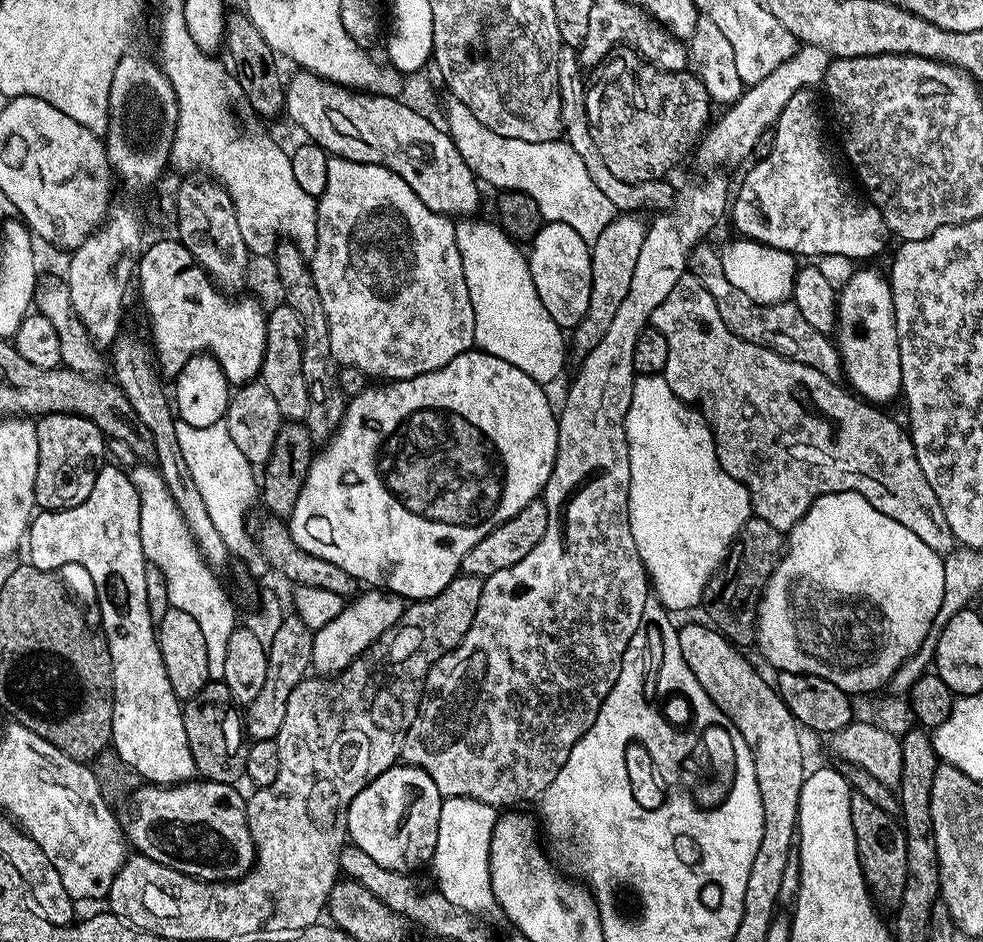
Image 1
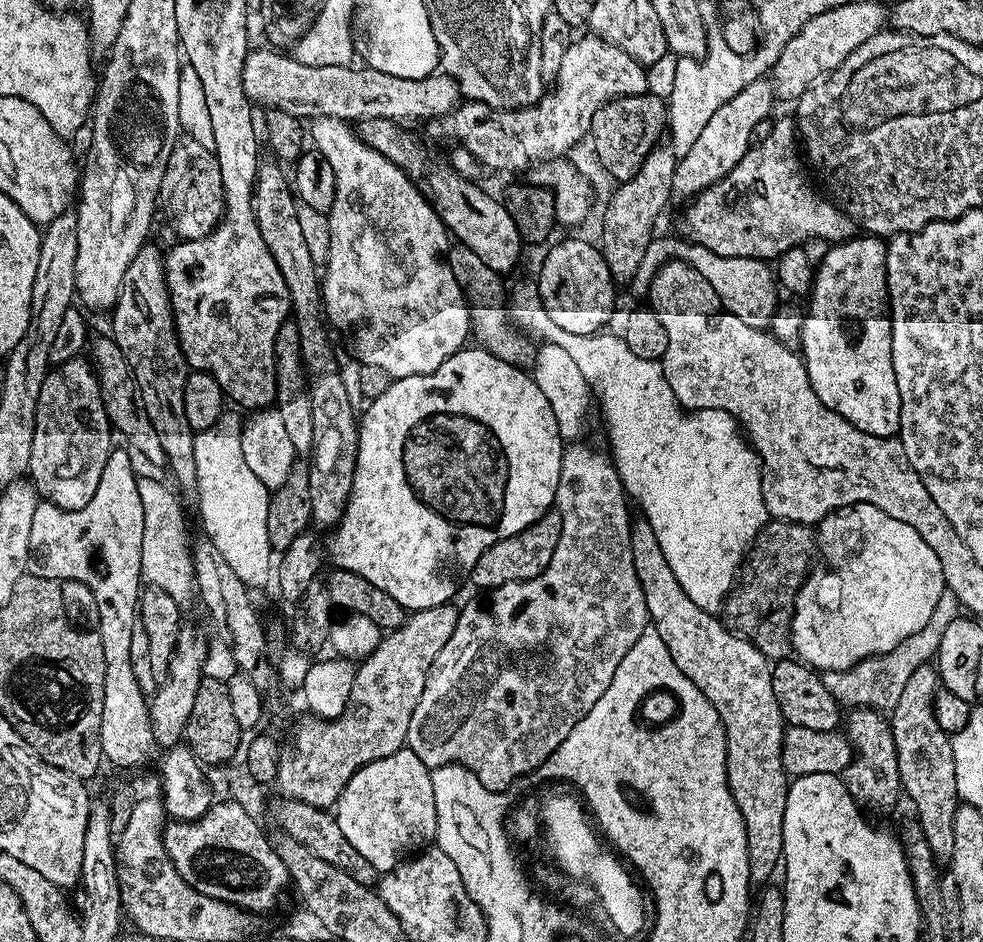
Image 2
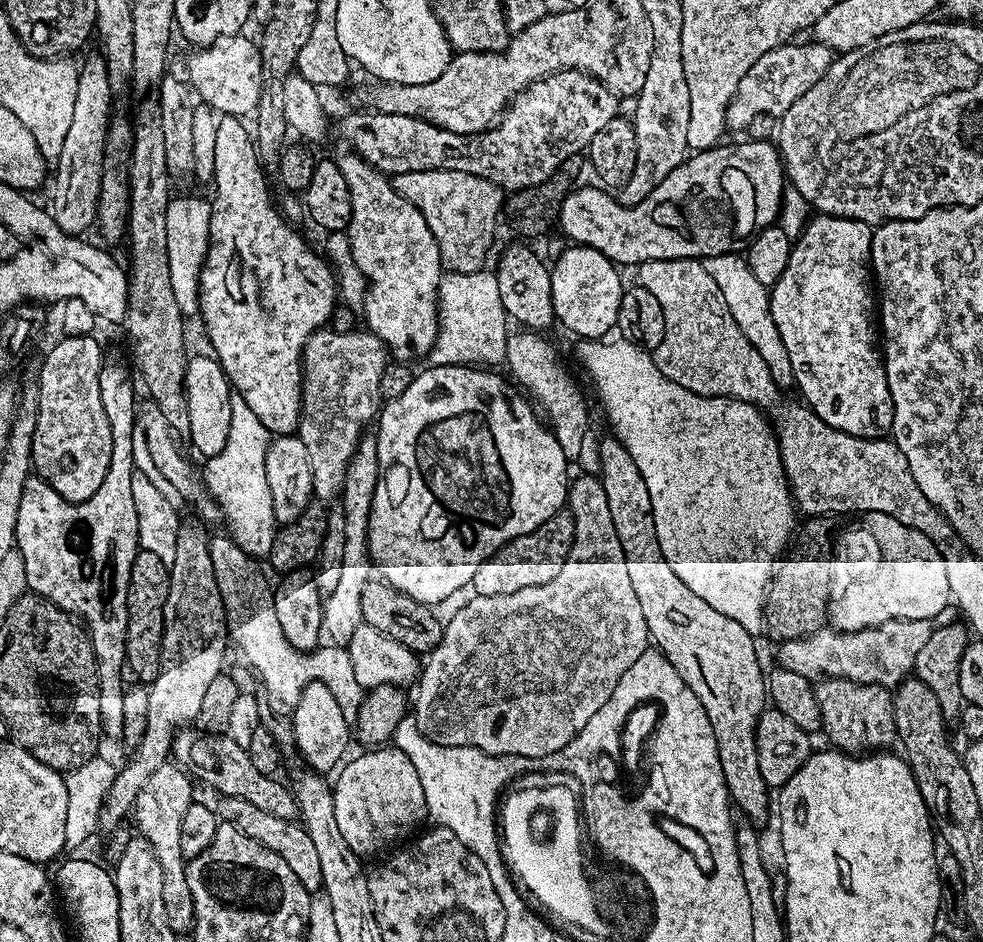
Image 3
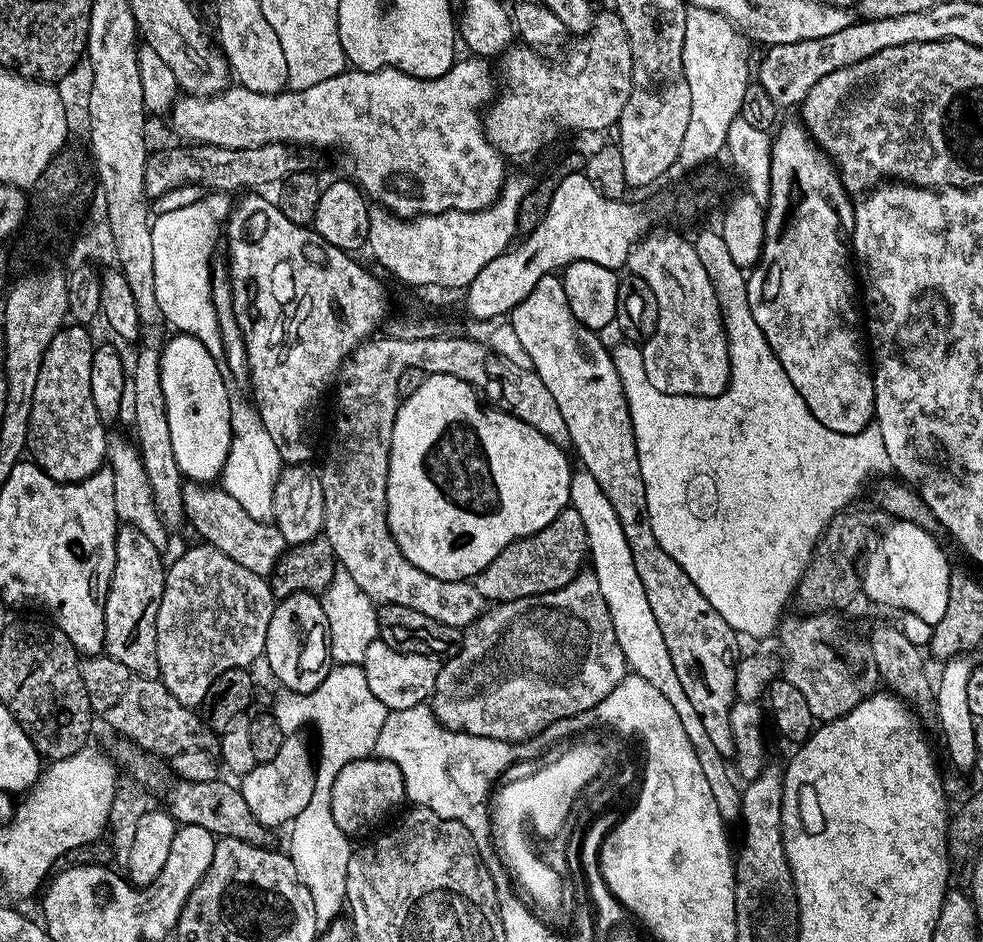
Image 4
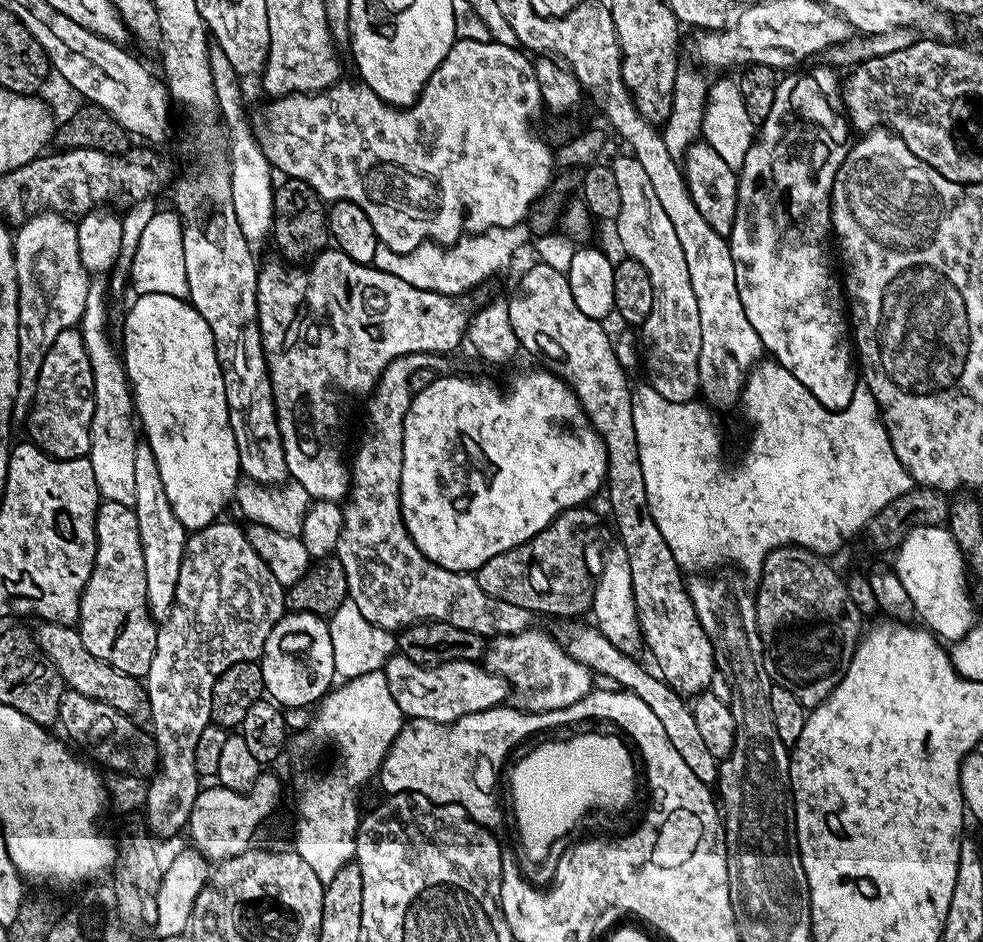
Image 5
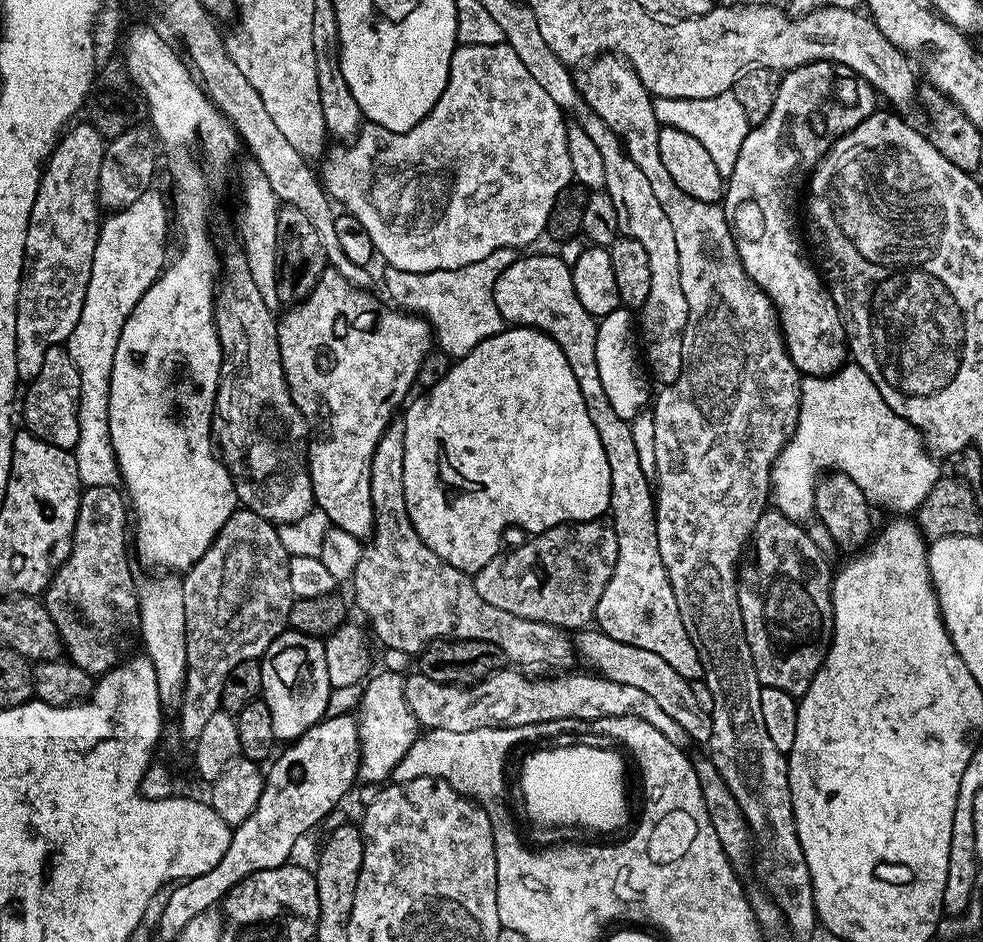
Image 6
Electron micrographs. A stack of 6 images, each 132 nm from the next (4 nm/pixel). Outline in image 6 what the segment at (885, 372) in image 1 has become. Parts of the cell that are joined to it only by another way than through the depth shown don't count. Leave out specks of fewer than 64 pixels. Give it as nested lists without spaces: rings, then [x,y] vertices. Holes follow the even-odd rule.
[[[832,60],[815,61],[785,71],[780,76],[774,110],[766,114],[766,122],[749,127],[745,142],[734,163],[733,172],[726,178],[722,197],[724,216],[732,225],[732,237],[738,246],[742,266],[748,277],[772,300],[780,318],[780,332],[788,347],[794,366],[804,376],[825,378],[839,373],[849,355],[844,335],[844,318],[832,300],[832,293],[817,265],[804,253],[800,241],[802,224],[796,221],[796,199],[801,199],[802,189],[822,157],[832,148],[832,143],[854,130],[877,111],[878,93],[863,78],[844,65]]]

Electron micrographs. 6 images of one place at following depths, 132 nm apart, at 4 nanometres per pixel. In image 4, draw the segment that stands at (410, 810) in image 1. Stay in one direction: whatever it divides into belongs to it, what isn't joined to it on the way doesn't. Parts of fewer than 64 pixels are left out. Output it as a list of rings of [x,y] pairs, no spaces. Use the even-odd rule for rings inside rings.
[[[365,758],[355,760],[342,770],[338,770],[338,778],[334,778],[332,791],[332,809],[334,822],[338,822],[338,830],[342,830],[350,838],[356,838],[359,832],[367,830],[371,824],[384,820],[400,803],[405,803],[404,779],[402,770],[389,760]]]

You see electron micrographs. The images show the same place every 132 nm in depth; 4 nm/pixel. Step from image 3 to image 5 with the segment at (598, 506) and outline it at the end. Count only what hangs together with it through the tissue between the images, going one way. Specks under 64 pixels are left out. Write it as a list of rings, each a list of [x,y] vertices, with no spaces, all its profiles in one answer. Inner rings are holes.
[[[530,627],[518,634],[495,637],[484,649],[483,667],[502,677],[514,693],[514,700],[516,696],[515,703],[523,711],[549,712],[574,706],[574,702],[593,691],[592,669],[570,658],[561,645],[559,648],[550,637],[536,631],[535,627]]]

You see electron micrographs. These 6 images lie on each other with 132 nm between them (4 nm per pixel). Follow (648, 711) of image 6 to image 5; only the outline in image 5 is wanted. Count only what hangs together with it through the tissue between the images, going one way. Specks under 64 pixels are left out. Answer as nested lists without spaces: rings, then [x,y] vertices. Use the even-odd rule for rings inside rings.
[[[393,654],[383,666],[383,674],[394,694],[394,702],[404,711],[405,717],[452,724],[466,714],[481,712],[503,705],[509,699],[510,689],[500,676],[476,662],[446,662],[425,666],[410,662],[410,658]]]

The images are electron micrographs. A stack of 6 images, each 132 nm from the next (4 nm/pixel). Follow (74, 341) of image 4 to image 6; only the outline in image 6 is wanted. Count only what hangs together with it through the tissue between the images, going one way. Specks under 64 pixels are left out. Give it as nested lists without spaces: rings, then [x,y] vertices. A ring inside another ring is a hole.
[[[57,346],[46,350],[46,358],[42,361],[42,370],[38,370],[38,378],[31,380],[27,388],[28,393],[25,396],[23,393],[22,396],[27,431],[59,448],[75,449],[80,429],[80,375],[67,347]]]

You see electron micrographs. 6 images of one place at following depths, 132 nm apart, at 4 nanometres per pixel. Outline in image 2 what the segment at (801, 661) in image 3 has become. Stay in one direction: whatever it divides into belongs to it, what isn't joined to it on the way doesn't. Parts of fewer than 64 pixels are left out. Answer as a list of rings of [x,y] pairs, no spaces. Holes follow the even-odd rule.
[[[947,588],[944,590],[938,603],[934,606],[934,611],[930,614],[929,621],[926,622],[922,630],[912,634],[905,641],[900,642],[894,650],[884,653],[881,656],[871,656],[861,663],[856,663],[854,667],[845,671],[828,671],[821,673],[826,690],[834,695],[841,707],[872,708],[876,711],[890,712],[898,704],[899,696],[903,693],[907,679],[918,670],[919,666],[929,663],[936,652],[940,649],[942,637],[946,634],[947,627],[960,615],[962,605],[956,595]]]

